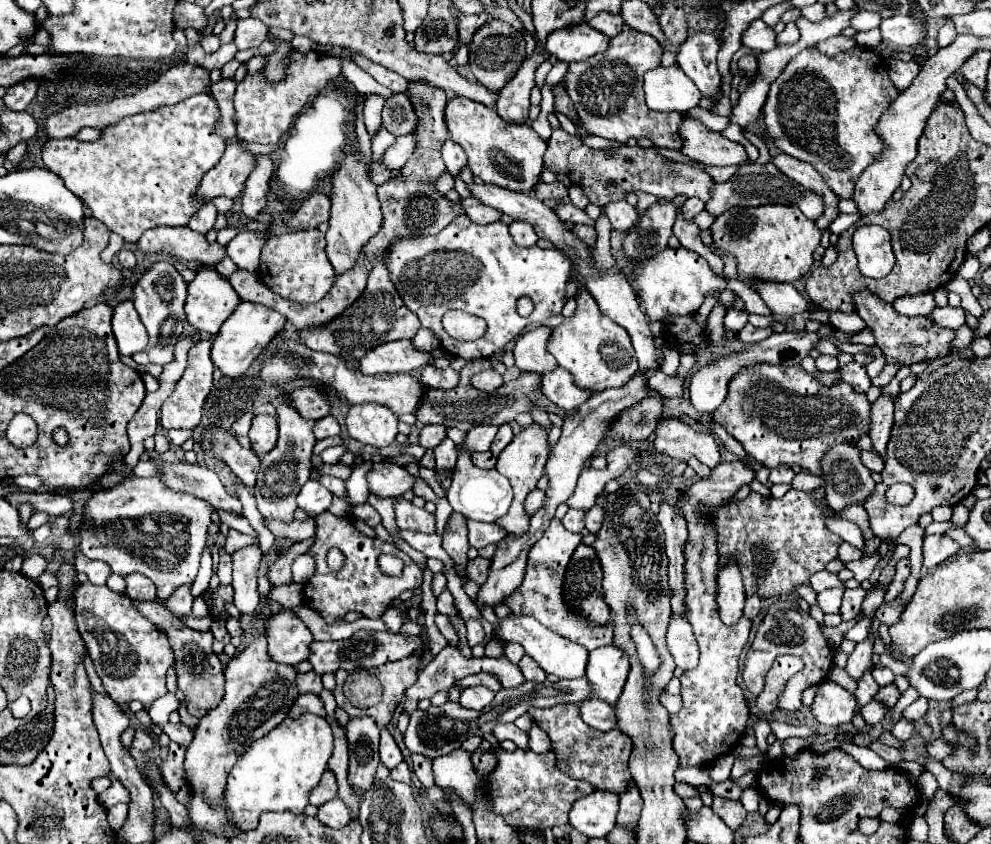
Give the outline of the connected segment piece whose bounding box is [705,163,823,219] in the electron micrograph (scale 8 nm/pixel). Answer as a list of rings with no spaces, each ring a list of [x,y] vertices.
[[[743,163],[739,171],[725,183],[713,183],[711,185],[711,199],[707,201],[705,209],[709,215],[717,217],[733,207],[757,207],[757,205],[769,205],[769,203],[781,203],[781,205],[795,205],[799,207],[805,217],[817,219],[823,213],[823,199],[815,195],[813,191],[805,189],[799,183],[793,183],[789,177],[785,177],[773,163]]]

